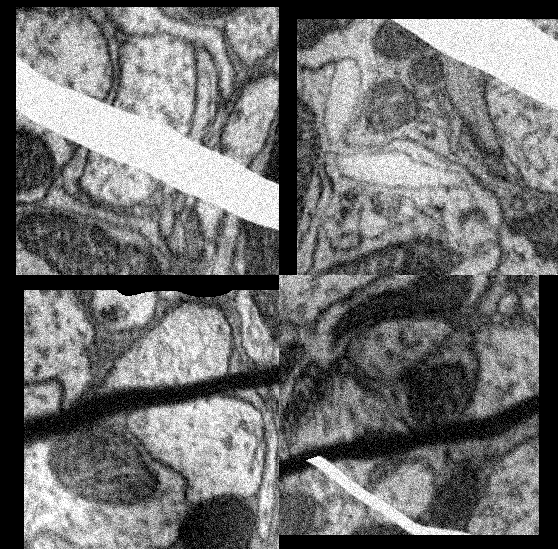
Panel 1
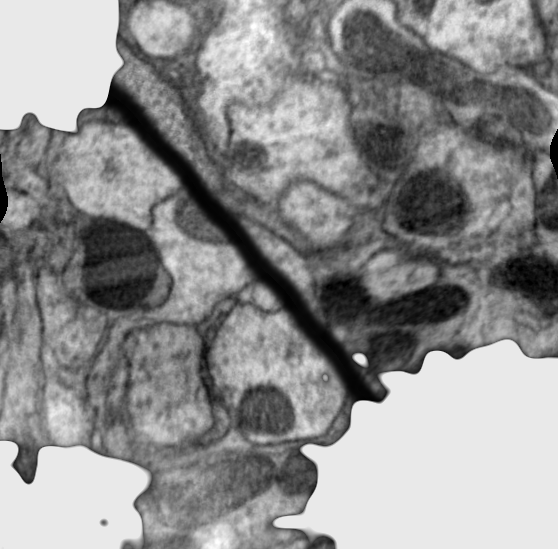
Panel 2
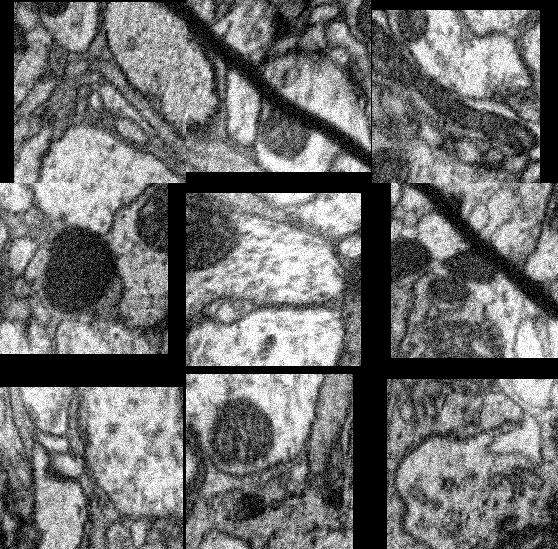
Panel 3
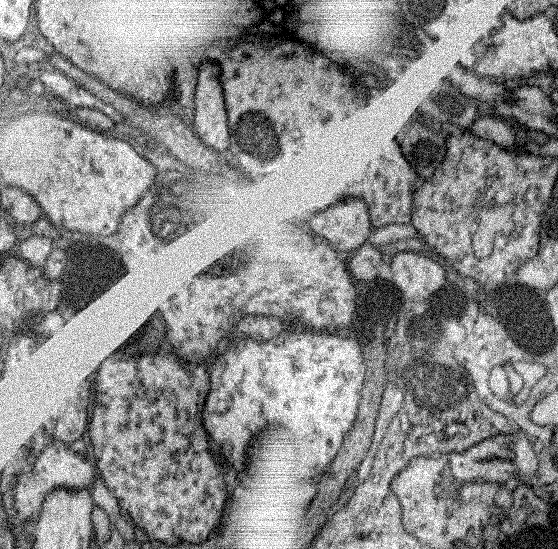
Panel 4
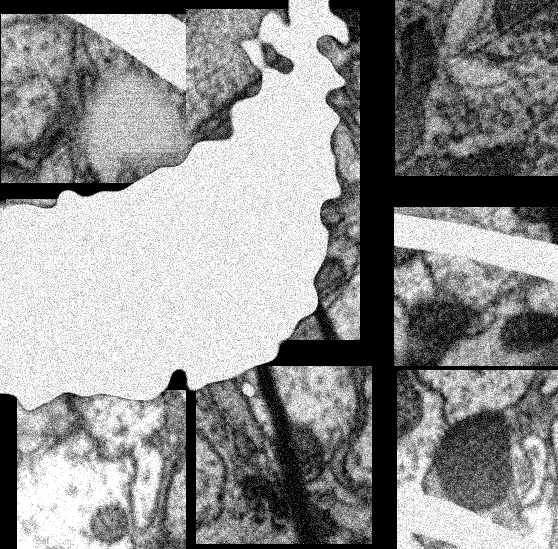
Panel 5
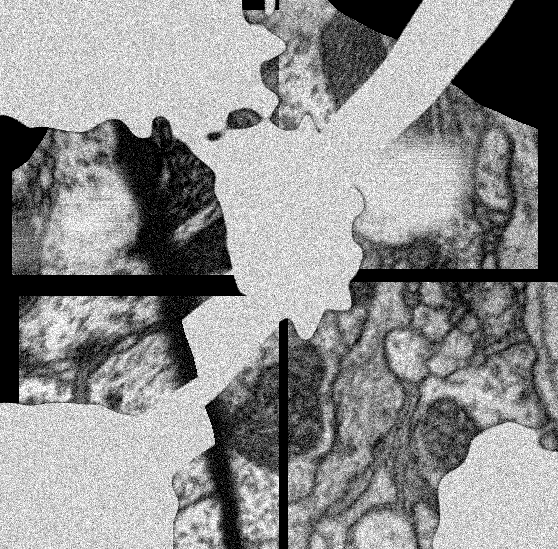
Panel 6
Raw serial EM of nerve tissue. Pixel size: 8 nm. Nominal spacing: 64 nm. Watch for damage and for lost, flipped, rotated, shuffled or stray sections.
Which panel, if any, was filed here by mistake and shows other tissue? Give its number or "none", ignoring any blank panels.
6

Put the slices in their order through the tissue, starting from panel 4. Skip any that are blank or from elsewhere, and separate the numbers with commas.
4, 3, 5, 2, 1

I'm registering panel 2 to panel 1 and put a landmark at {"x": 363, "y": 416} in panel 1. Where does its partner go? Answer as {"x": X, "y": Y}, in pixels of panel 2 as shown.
{"x": 440, "y": 156}

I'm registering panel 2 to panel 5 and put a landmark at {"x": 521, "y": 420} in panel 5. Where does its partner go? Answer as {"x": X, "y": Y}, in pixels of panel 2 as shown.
{"x": 75, "y": 230}

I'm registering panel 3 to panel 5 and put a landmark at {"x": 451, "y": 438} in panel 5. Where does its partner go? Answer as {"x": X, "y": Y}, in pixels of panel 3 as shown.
{"x": 102, "y": 247}

